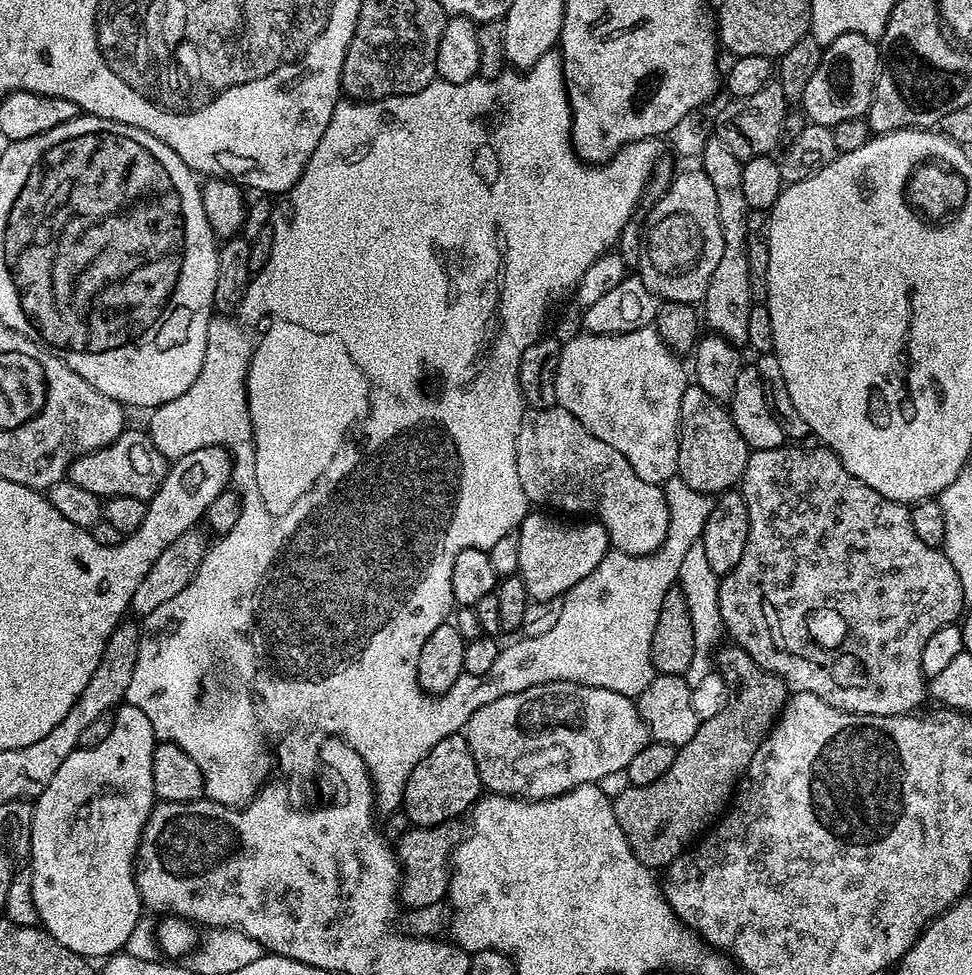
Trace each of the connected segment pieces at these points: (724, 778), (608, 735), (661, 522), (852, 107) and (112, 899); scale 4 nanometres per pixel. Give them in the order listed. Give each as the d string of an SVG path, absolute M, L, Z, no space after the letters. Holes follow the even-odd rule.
M735 646L723 648L714 656L717 665L724 664L722 675L728 687L728 696L721 710L714 718L701 720L694 738L675 749L676 757L674 762L670 762L670 770L666 770L666 774L662 774L658 782L637 788L625 787L625 792L618 793L612 800L618 826L622 826L626 842L630 842L630 850L634 850L638 862L653 870L667 869L669 864L675 862L683 852L687 852L719 821L722 813L729 807L744 771L750 766L750 758L754 758L758 746L762 746L780 717L780 711L788 703L790 689L783 680L779 680L770 670L758 666L758 662L754 662L754 658L746 654L746 650Z
M565 680L530 686L521 692L506 694L506 698L486 702L486 706L474 710L468 720L466 735L481 785L489 793L526 800L545 800L583 784L604 782L615 772L623 773L630 758L645 751L650 744L648 728L633 697Z
M528 408L518 430L516 457L518 482L522 482L522 490L526 490L533 505L543 506L548 510L565 508L568 512L588 512L584 514L591 514L604 527L608 543L615 551L631 556L651 556L668 537L668 503L663 487L642 482L642 478L634 474L634 466L630 466L625 456L618 454L614 446L606 446L602 438L594 438L594 434L590 434L586 426L582 426L582 422L578 422L578 418L574 418L574 414L570 414L565 408Z
M842 34L842 38L834 38L834 42L824 48L822 62L818 62L814 78L806 85L802 107L807 119L831 128L833 124L846 122L846 118L867 117L879 70L880 50L873 41L862 34Z
M120 706L115 709L115 713L116 725L110 738L106 738L106 742L100 744L100 752L93 752L91 748L88 748L88 760L80 760L80 804L84 804L84 808L80 808L80 820L32 820L30 871L32 873L32 897L39 923L44 931L49 932L58 942L62 942L62 946L66 946L66 950L74 950L74 954L85 958L93 958L92 956L107 958L119 953L127 945L130 934L134 934L134 930L140 925L142 905L136 885L136 851L140 849L140 836L150 818L152 808L158 802L154 790L154 770L152 769L154 750L158 743L154 726L150 726L150 718L146 718L146 714L142 714L142 710L137 708ZM100 788L104 788L104 812L96 812L96 808L92 808L92 804L96 804L96 800L100 800Z

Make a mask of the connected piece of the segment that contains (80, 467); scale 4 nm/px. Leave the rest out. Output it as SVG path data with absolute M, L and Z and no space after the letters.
M125 430L106 447L79 456L68 468L67 479L72 480L74 486L82 486L82 490L90 490L90 494L101 498L129 496L147 502L162 486L162 478L168 476L169 467L170 462L158 450L158 446L154 446L147 431Z

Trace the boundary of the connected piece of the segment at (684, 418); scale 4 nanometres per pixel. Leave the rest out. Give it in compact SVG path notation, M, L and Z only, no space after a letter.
M694 382L682 394L680 407L680 437L678 438L678 462L676 476L690 490L715 497L717 494L735 489L744 477L750 449L746 438L738 434L731 411L721 401L710 398Z

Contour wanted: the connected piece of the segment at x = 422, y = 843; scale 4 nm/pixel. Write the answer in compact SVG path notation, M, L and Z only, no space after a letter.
M459 819L447 820L433 828L409 827L408 833L395 845L396 858L400 861L400 891L401 901L405 900L408 908L421 908L444 900L448 894L448 877L452 851L462 839L462 827Z

